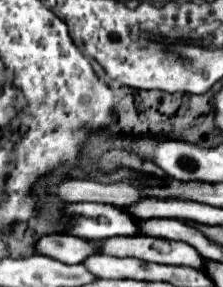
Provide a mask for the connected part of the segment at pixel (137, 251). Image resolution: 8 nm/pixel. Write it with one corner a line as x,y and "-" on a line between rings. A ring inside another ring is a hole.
136,235
136,237
110,237
110,239
100,239
96,243
100,253
114,255
114,257
136,257
152,263
188,265
194,269
202,269
204,263
198,251
182,241

